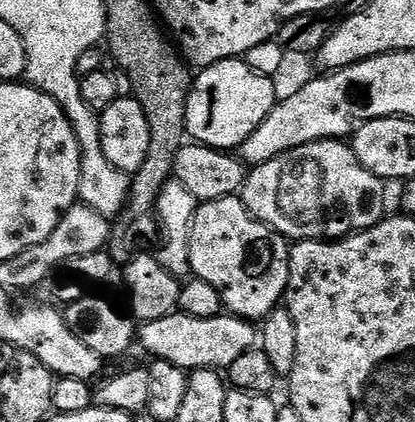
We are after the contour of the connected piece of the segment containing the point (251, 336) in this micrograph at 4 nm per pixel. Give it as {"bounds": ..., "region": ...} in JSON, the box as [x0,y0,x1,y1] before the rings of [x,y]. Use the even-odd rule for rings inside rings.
{"bounds":[136,311,256,371],"region":[[[175,311],[160,319],[143,321],[137,326],[136,341],[151,358],[167,361],[187,371],[210,369],[222,371],[244,351],[255,348],[256,329],[251,322],[233,315],[219,315],[196,319],[192,315]]]}

